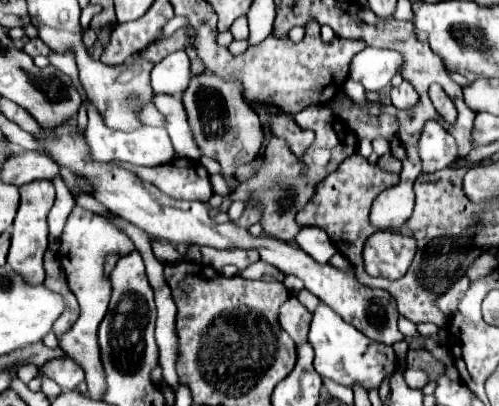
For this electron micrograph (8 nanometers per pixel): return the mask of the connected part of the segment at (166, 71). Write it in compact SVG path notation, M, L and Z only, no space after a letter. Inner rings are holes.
M173 52L165 56L151 72L151 86L157 94L181 96L189 86L191 62L185 52Z

